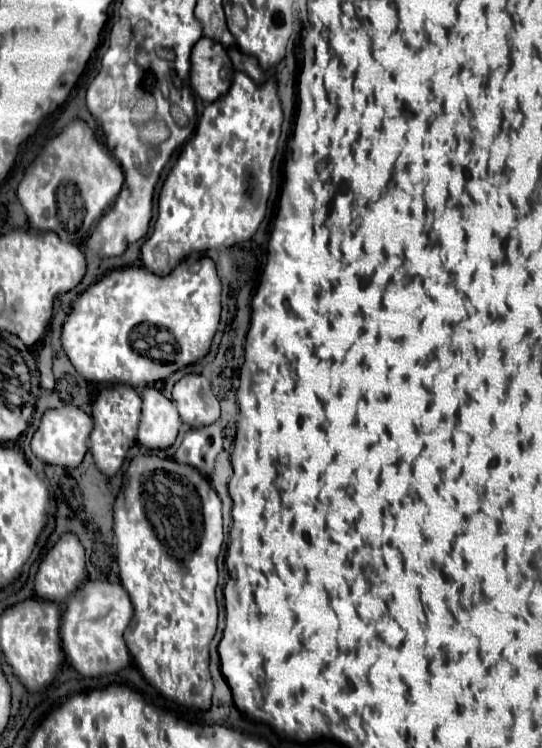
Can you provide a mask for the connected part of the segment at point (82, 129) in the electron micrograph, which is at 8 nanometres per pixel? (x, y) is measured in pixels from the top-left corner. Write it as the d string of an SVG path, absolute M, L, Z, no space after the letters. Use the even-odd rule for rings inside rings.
M73 119L61 133L49 139L33 163L27 165L17 195L33 229L55 231L61 239L83 243L97 225L97 219L117 199L123 181L125 173L121 163L113 159L97 133L87 127L83 119Z

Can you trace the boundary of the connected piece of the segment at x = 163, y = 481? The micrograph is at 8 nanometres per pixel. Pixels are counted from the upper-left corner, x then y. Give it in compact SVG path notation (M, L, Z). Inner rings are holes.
M147 451L131 459L125 471L125 483L113 501L113 535L117 545L117 563L121 549L119 577L133 603L133 619L125 631L125 641L135 665L143 677L161 691L187 707L209 709L213 695L213 681L209 673L209 643L217 629L217 559L221 555L223 531L223 503L211 481L185 467L183 461L167 459L161 453Z

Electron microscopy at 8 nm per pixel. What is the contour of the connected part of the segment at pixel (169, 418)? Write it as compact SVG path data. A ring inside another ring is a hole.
M145 385L141 389L143 409L139 423L139 441L147 449L165 449L173 445L181 427L181 417L173 407L173 401L165 397L157 385Z

